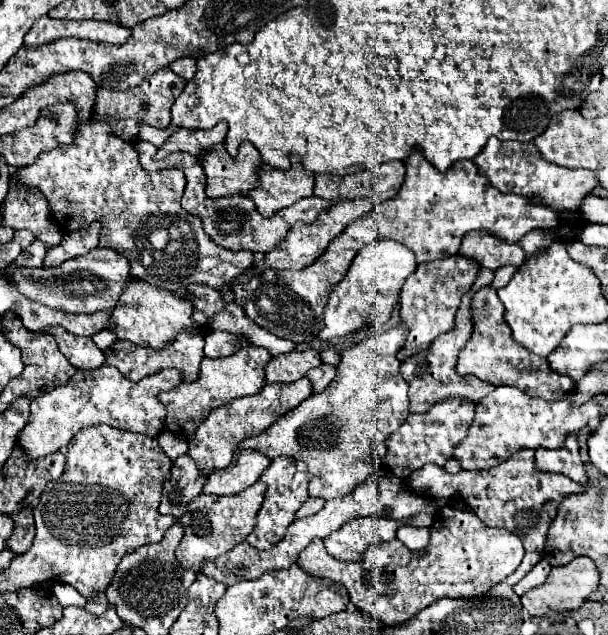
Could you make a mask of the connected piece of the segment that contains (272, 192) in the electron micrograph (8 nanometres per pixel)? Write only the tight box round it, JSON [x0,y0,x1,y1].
[248,164,314,218]

